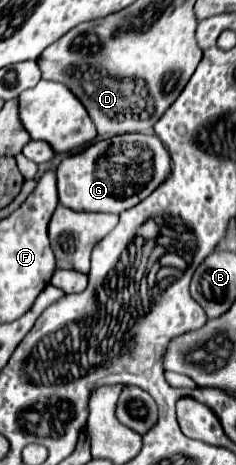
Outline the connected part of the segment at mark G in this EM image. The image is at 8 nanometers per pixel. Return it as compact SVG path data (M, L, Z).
M127 133L89 145L85 151L69 155L57 167L57 187L61 205L73 211L123 213L149 197L169 175L169 151L155 135Z

